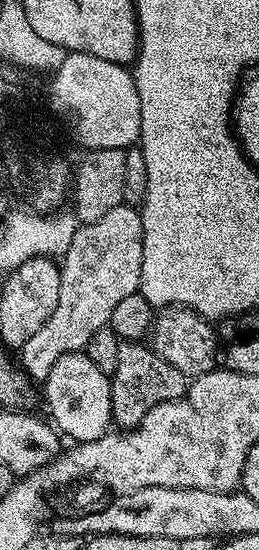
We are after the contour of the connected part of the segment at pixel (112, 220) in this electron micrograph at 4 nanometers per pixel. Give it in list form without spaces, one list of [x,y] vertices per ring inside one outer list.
[[[119,205],[113,207],[111,211],[106,211],[106,215],[102,215],[102,219],[94,219],[94,223],[86,223],[85,225],[77,224],[76,230],[70,234],[66,241],[66,248],[62,254],[60,266],[60,286],[58,287],[58,307],[54,307],[54,315],[50,315],[50,319],[46,319],[46,323],[42,323],[42,327],[38,327],[38,331],[34,331],[34,335],[30,335],[30,339],[26,339],[24,345],[18,349],[18,365],[21,370],[33,382],[43,383],[50,375],[50,367],[54,367],[54,363],[58,363],[58,359],[62,359],[62,355],[67,353],[79,353],[90,343],[94,331],[109,328],[108,320],[110,315],[114,315],[114,307],[118,307],[121,299],[127,299],[129,295],[134,295],[140,291],[140,280],[142,279],[142,219],[140,218],[139,208],[131,205]]]

